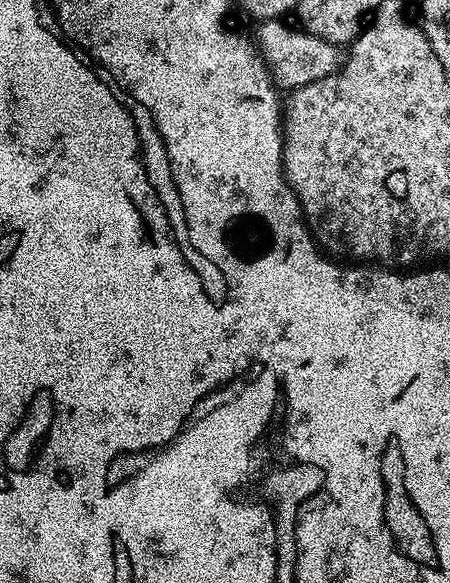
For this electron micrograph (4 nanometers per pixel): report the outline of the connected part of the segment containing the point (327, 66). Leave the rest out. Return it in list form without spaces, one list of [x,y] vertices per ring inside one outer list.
[[[278,18],[261,21],[257,35],[255,34],[260,55],[264,58],[265,64],[270,67],[272,77],[281,91],[297,90],[300,86],[310,84],[314,80],[322,80],[340,70],[341,47],[335,46],[330,40],[322,40],[314,36],[299,25],[287,26],[286,23],[287,21]]]

